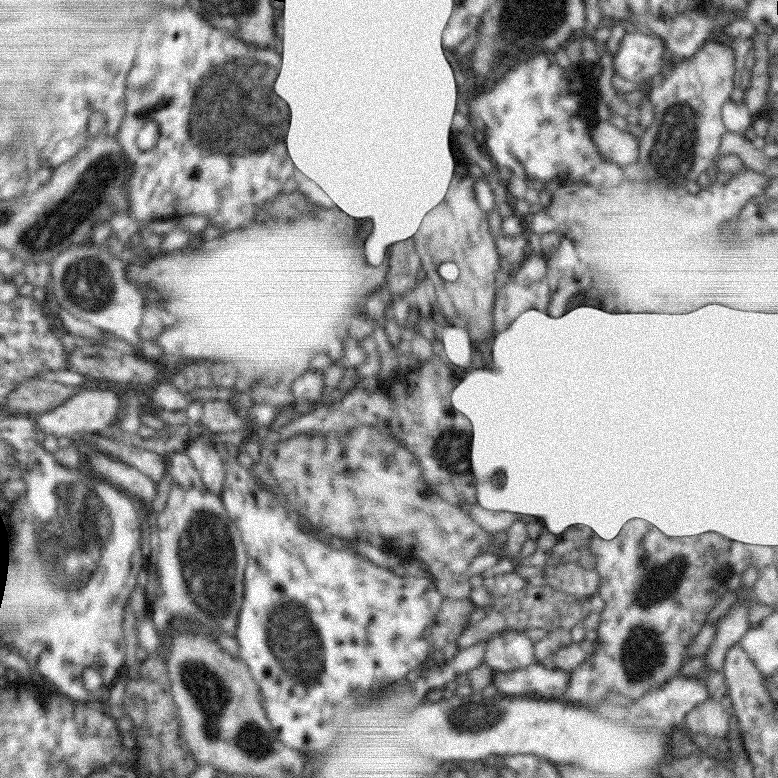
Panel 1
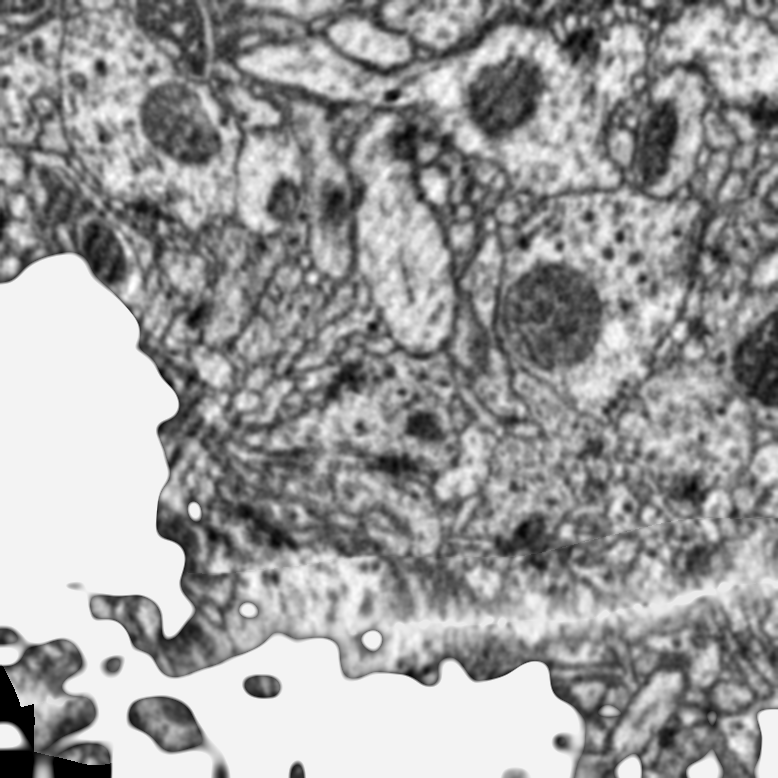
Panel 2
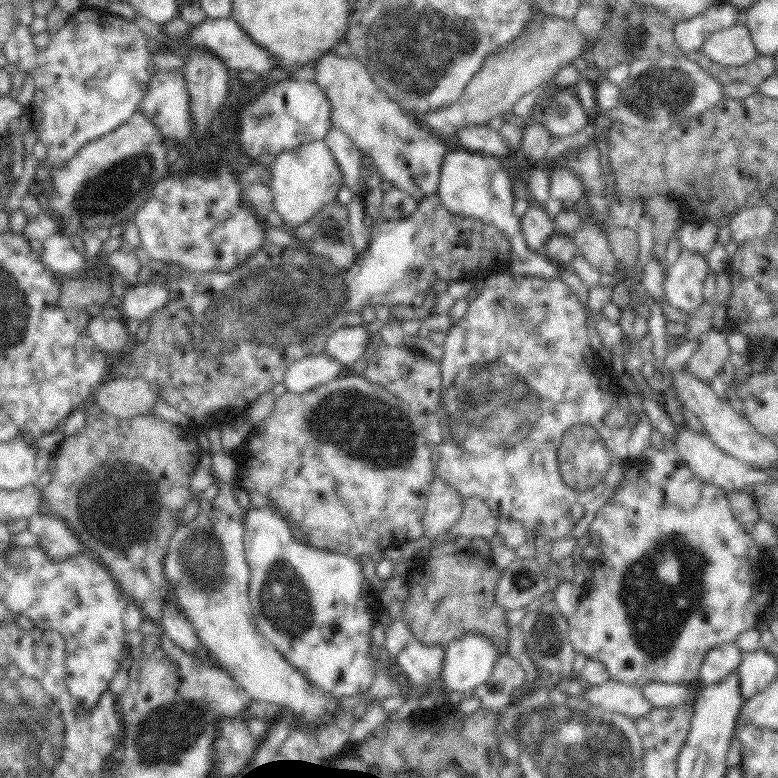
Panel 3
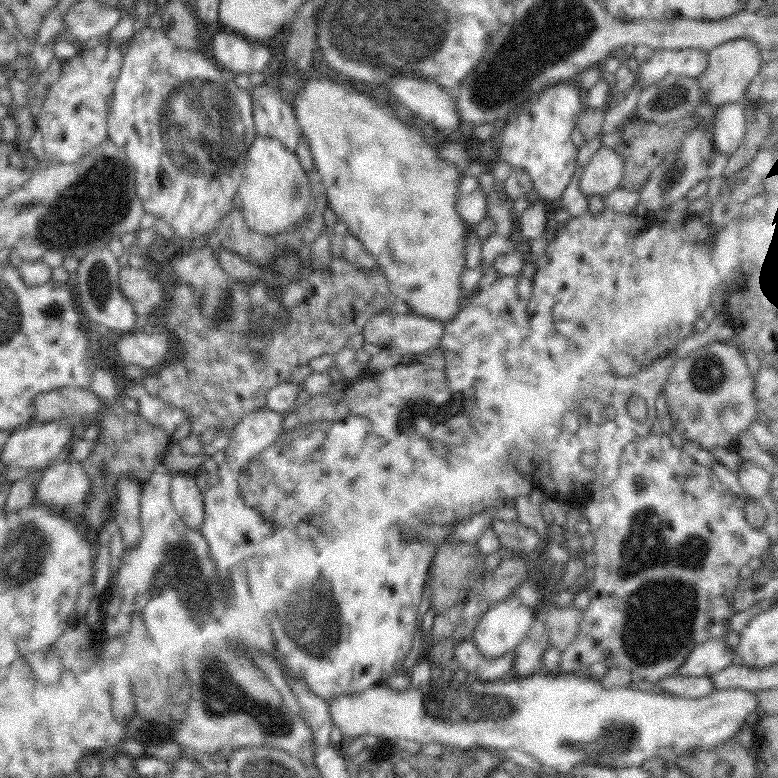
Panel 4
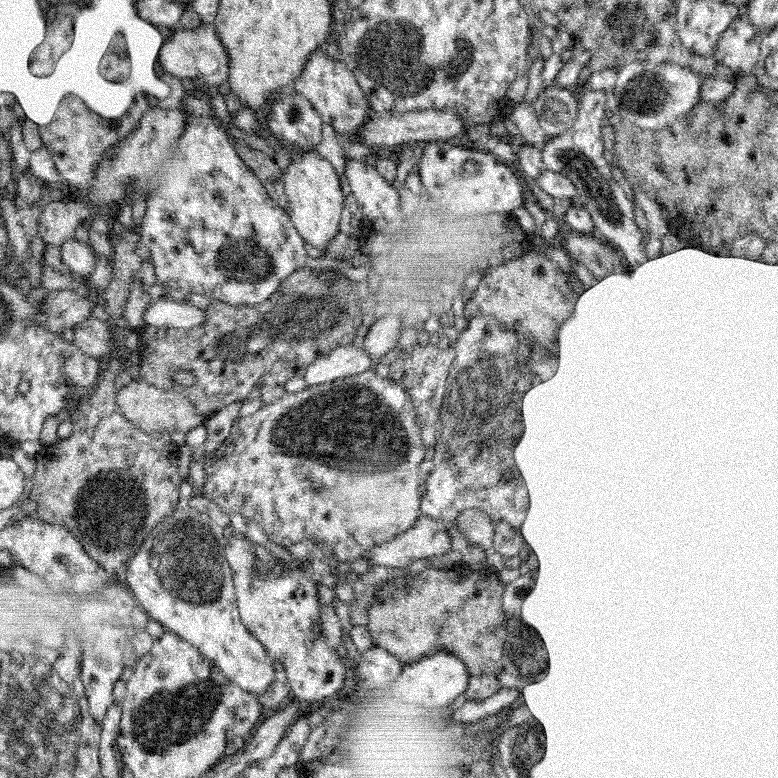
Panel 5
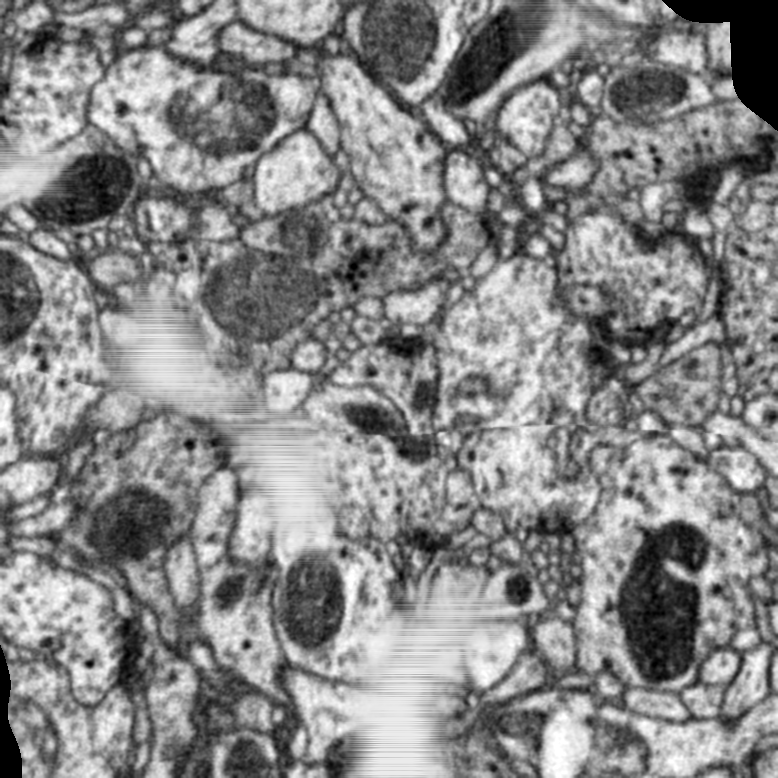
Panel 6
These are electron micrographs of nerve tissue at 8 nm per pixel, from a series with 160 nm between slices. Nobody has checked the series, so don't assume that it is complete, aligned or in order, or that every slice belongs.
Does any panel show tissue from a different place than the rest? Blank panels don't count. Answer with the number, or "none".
none

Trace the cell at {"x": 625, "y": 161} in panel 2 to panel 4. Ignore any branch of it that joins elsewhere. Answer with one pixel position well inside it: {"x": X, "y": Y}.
{"x": 606, "y": 170}

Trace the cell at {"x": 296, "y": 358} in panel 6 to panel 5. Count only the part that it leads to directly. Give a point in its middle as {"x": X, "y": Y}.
{"x": 383, "y": 336}

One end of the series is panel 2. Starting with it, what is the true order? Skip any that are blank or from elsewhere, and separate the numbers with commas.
2, 1, 4, 6, 3, 5

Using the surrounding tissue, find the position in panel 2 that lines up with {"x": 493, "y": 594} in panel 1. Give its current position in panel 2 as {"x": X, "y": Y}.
{"x": 494, "y": 568}

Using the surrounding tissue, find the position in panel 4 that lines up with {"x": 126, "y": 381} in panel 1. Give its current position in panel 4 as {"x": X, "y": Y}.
{"x": 117, "y": 389}

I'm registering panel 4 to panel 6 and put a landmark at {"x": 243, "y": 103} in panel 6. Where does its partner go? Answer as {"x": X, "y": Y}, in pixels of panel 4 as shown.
{"x": 219, "y": 114}

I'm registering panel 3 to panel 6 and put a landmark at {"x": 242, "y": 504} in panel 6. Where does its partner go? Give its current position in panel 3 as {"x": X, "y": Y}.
{"x": 206, "y": 504}

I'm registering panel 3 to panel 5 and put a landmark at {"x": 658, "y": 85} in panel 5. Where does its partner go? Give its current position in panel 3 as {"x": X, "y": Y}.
{"x": 664, "y": 89}

